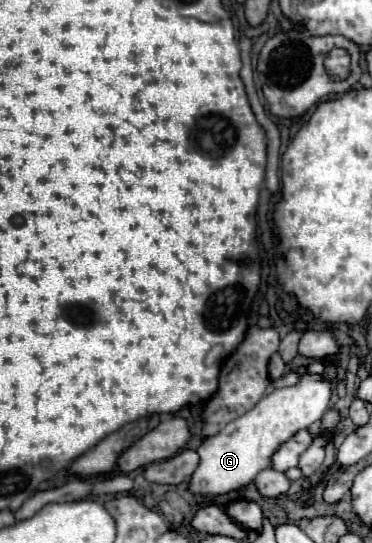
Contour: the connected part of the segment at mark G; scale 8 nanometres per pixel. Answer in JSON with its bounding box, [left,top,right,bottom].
[190,374,332,494]

